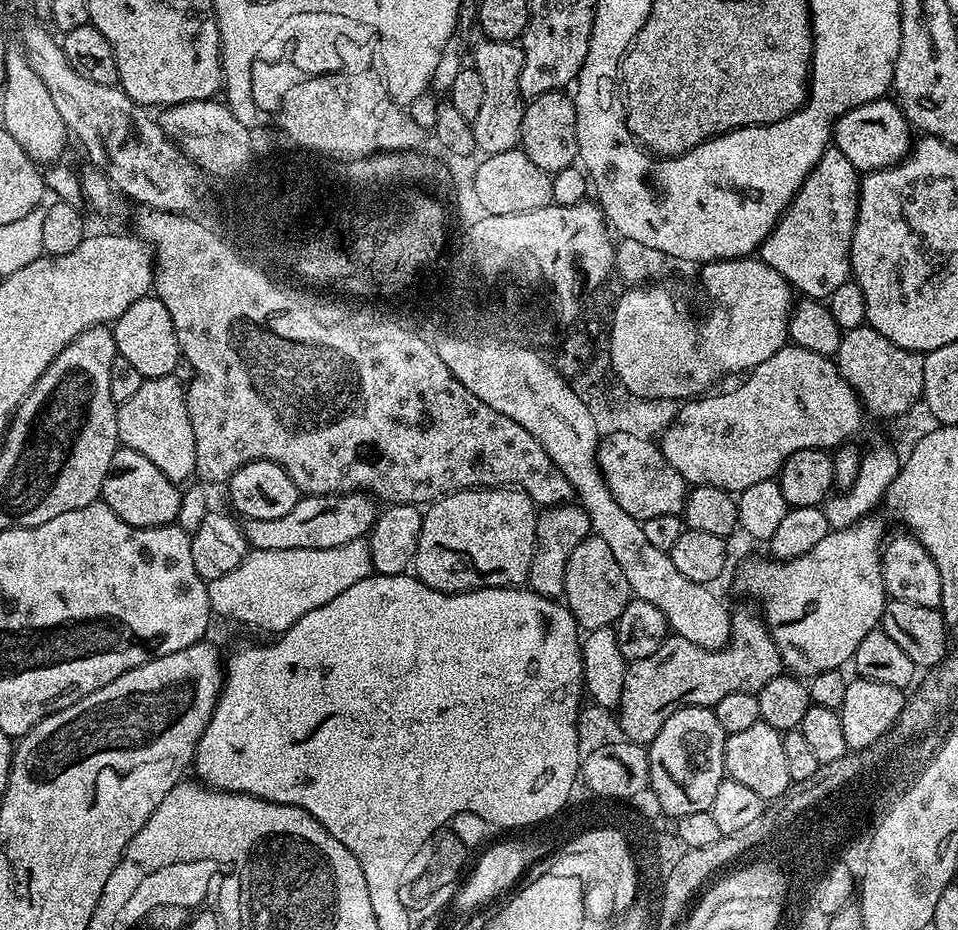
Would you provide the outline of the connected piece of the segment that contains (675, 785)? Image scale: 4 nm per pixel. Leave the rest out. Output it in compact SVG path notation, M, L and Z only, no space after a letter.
M686 706L682 710L674 710L666 722L662 722L662 730L647 745L648 761L650 762L650 783L654 793L661 803L661 810L668 818L679 818L686 814L698 814L710 812L714 802L714 794L718 786L726 779L724 770L724 741L726 734L718 722L715 711L712 708L702 706Z

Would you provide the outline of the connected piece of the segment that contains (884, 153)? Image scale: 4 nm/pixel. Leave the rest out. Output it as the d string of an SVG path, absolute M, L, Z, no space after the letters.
M892 98L871 100L842 114L834 129L834 147L842 150L842 154L850 158L850 162L861 174L876 172L880 168L890 168L900 163L911 152L913 143L913 129L904 117L899 103Z

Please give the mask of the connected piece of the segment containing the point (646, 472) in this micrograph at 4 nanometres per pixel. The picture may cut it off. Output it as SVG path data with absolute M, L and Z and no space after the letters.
M609 432L596 449L596 461L610 494L614 494L618 506L635 520L643 522L658 514L680 516L683 513L690 485L670 466L659 443L632 433Z

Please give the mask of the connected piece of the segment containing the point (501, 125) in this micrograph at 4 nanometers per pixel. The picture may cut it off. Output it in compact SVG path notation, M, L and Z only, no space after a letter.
M485 39L483 43L476 48L474 66L482 78L484 101L482 110L470 123L477 149L481 153L493 156L502 154L502 150L517 147L520 142L526 98L518 90L518 74L522 74L524 50L519 43L510 40Z

